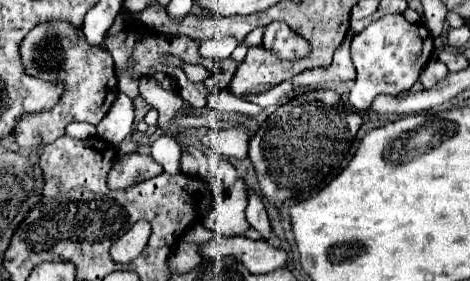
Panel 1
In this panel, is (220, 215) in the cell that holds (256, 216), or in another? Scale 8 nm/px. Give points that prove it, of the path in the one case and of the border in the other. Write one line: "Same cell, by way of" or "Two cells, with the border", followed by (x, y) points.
Two cells, with the border (249, 191), (248, 206), (246, 209), (246, 219), (250, 227)

